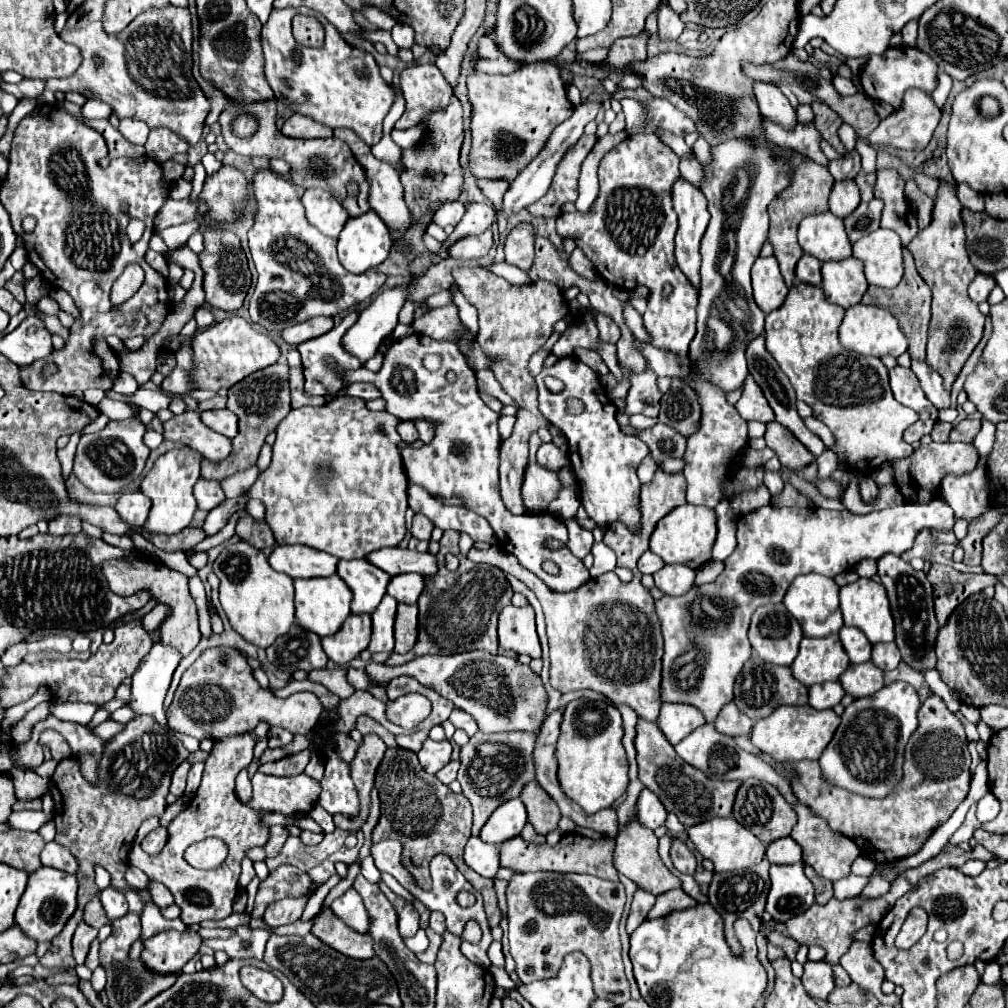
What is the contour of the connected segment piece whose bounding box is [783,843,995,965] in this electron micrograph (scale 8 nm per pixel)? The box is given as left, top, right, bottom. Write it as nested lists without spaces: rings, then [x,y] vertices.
[[[947,843],[937,857],[925,861],[923,865],[919,865],[919,867],[915,867],[915,869],[903,871],[903,873],[891,883],[891,889],[889,889],[885,895],[879,895],[879,897],[857,895],[857,897],[849,897],[849,899],[843,899],[843,901],[839,901],[839,899],[833,897],[833,899],[829,899],[829,903],[825,903],[825,905],[817,905],[817,903],[815,903],[815,905],[809,907],[805,913],[787,919],[783,925],[785,925],[787,933],[789,933],[797,943],[823,947],[823,949],[827,951],[825,961],[827,961],[829,965],[837,965],[839,959],[849,951],[849,947],[851,947],[851,943],[853,943],[853,937],[851,937],[851,935],[855,935],[861,927],[877,925],[877,923],[887,915],[887,911],[893,909],[895,901],[897,901],[899,897],[903,897],[909,889],[913,889],[913,887],[919,883],[919,879],[923,879],[925,875],[931,875],[931,873],[937,871],[937,869],[949,867],[949,865],[951,865],[951,867],[959,867],[961,863],[965,863],[965,861],[969,861],[969,859],[973,859],[973,857],[985,862],[995,858],[992,853],[987,851],[987,849],[983,849],[981,845],[977,845],[977,847],[973,849],[973,853],[965,853],[965,851],[961,851],[959,847]]]

